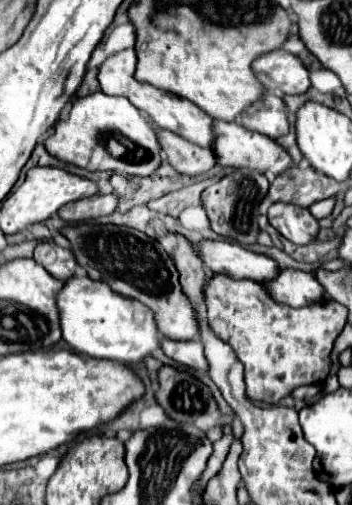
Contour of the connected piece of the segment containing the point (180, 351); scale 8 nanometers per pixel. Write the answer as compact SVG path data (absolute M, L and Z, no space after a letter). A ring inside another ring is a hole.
M162 338L162 350L168 358L176 360L178 364L184 364L184 366L200 370L200 372L210 370L210 366L206 364L202 342L198 342L198 340L174 342L174 340L168 340L168 338Z

